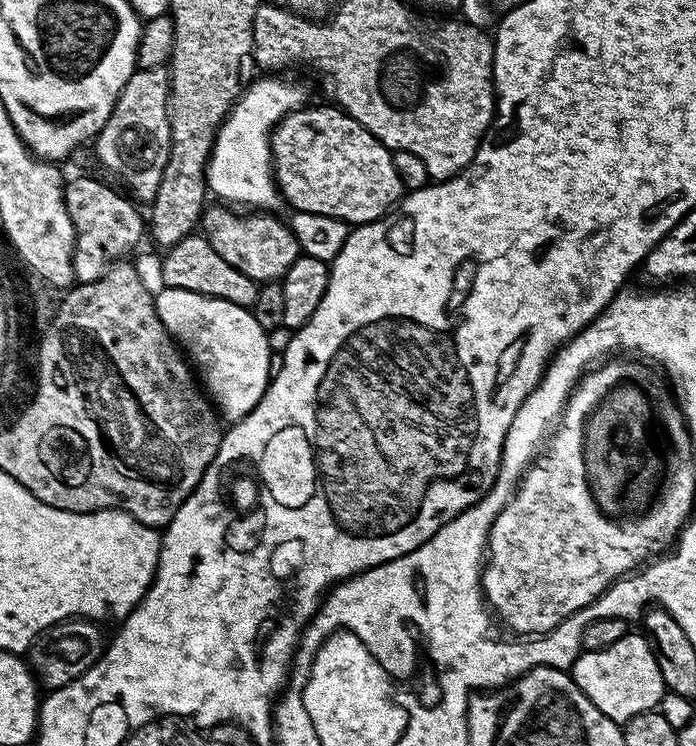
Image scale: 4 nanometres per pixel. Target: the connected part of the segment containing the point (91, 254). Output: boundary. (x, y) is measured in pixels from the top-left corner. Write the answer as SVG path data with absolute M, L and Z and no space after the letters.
M76 176L65 183L64 201L76 235L76 250L72 255L72 265L79 283L89 284L101 280L113 264L127 257L124 255L143 236L145 239L145 217L143 220L139 210L135 208L137 205L123 191L120 192L115 192L110 185L103 184L92 176Z

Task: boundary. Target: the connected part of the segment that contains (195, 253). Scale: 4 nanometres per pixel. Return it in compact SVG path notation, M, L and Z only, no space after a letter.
M193 234L182 238L182 242L167 249L163 256L164 265L160 268L160 276L164 279L163 287L190 290L198 294L222 298L246 309L253 307L258 291L257 281L246 278L246 274L234 270L234 266L230 266L230 262L223 260L218 250L214 250L214 246L210 246L210 242L203 235Z

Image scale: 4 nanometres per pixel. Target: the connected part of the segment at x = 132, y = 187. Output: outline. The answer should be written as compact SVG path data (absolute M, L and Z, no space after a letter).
M137 67L126 86L122 86L110 118L94 138L96 156L101 166L110 175L117 176L137 201L150 202L156 197L166 170L172 145L168 121L168 95L171 89L172 78L167 67Z

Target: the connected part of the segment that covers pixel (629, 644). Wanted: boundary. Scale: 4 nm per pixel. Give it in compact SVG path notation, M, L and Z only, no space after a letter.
M643 634L618 638L618 642L614 642L614 646L606 646L606 650L581 651L570 669L570 675L582 694L586 694L586 698L590 698L590 702L594 702L594 706L606 714L606 718L621 726L634 718L634 714L653 711L666 691L652 645Z

